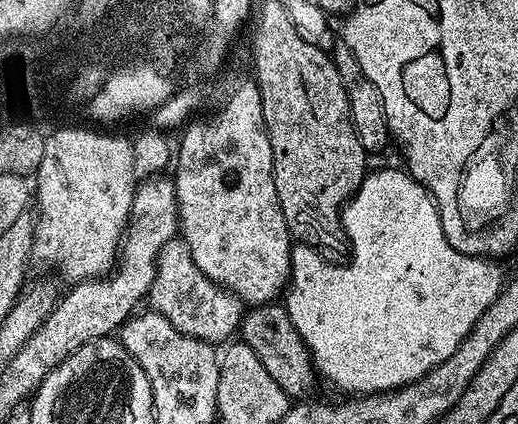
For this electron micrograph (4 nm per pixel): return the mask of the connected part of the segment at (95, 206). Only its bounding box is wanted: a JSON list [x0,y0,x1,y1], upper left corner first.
[33,124,135,284]

